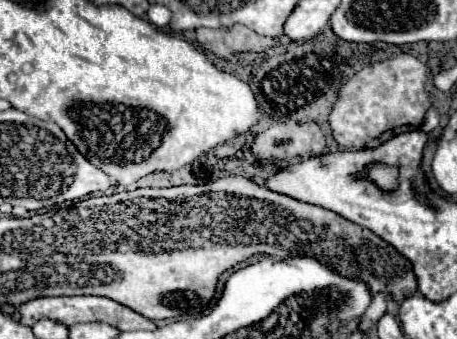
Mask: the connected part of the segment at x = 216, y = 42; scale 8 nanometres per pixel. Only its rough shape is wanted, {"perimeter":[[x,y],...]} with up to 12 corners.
{"perimeter":[[245,26],[197,28],[203,52],[229,58],[291,44],[289,36],[263,38]]}

